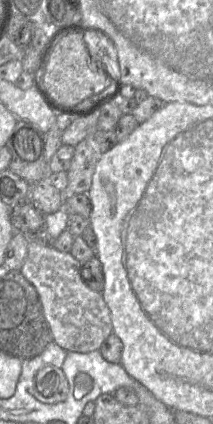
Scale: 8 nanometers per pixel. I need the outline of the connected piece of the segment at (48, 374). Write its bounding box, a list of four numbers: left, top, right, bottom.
[31,365,69,404]

